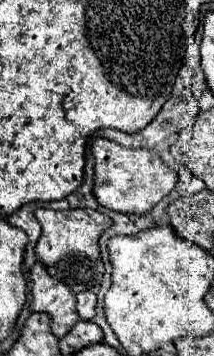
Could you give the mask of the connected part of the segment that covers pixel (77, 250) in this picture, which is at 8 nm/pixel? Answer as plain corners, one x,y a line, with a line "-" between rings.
41,208
35,212
35,216
43,226
41,238
35,246
35,254
39,262
47,266
47,272
59,282
65,282
73,292
95,290
101,284
105,272
97,240
101,232
113,224
113,220
93,208
77,208
77,210

